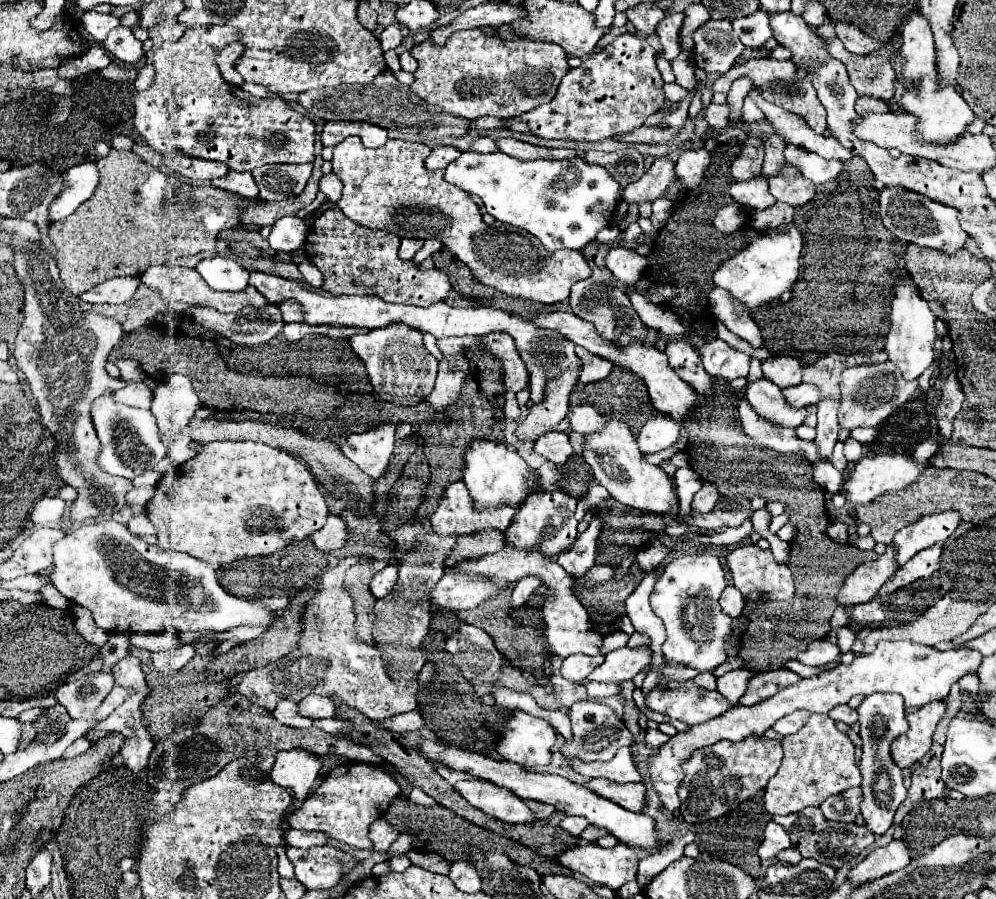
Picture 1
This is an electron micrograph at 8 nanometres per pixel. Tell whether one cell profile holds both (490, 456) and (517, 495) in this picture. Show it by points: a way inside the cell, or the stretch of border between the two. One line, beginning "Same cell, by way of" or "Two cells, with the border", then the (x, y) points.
Same cell, by way of (508, 473)

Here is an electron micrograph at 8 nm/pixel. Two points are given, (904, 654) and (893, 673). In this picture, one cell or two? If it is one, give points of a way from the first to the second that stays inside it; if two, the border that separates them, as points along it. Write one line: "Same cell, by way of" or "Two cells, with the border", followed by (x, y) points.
Same cell, by way of (897, 664)

